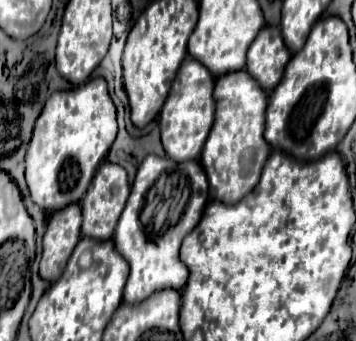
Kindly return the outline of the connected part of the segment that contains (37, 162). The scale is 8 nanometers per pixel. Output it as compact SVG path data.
M93 78L73 90L55 92L43 106L27 148L25 178L33 202L47 212L79 202L95 176L95 170L107 158L115 136L117 110L103 78Z

